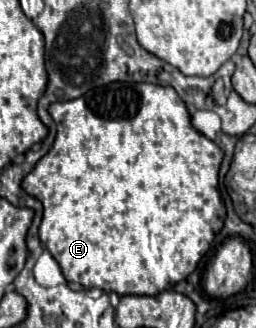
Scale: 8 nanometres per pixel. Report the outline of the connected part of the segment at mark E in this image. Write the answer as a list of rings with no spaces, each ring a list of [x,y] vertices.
[[[113,82],[101,88],[91,90],[89,94],[67,100],[67,102],[55,102],[49,106],[49,114],[57,122],[57,138],[53,148],[35,164],[35,168],[25,176],[23,188],[39,198],[43,202],[43,222],[39,226],[39,238],[45,244],[45,248],[51,252],[51,256],[59,262],[67,282],[83,284],[85,288],[99,288],[103,292],[117,292],[119,296],[125,294],[145,294],[155,296],[157,292],[163,292],[167,286],[173,286],[181,280],[185,280],[199,264],[203,254],[209,250],[215,234],[223,228],[225,222],[225,206],[221,202],[219,194],[219,166],[223,160],[221,148],[205,138],[203,134],[197,134],[193,130],[193,124],[189,122],[189,110],[185,102],[179,98],[179,94],[171,86],[159,86],[149,82]]]

